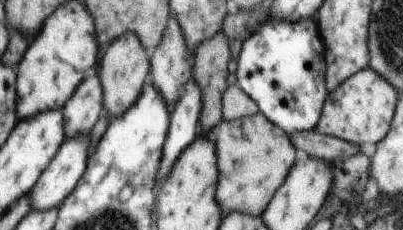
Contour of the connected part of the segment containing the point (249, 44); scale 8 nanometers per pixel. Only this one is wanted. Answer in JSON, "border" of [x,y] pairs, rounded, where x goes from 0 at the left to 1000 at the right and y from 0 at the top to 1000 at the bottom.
{"border":[[[663,78],[635,113],[635,130],[600,174],[598,213],[576,291],[588,339],[586,365],[600,400],[630,443],[675,539],[685,539],[712,591],[730,574],[779,561],[801,496],[804,448],[811,443],[814,383],[804,357],[811,278],[804,265],[804,183],[794,174],[792,109],[782,78],[754,78],[739,96],[675,87]]]}

